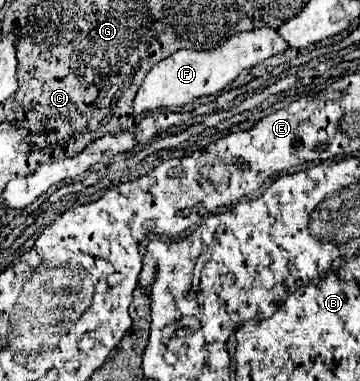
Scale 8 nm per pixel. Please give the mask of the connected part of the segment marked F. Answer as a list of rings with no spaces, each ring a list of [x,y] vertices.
[[[263,27],[253,29],[247,33],[239,33],[231,39],[227,39],[221,47],[213,51],[189,51],[179,49],[171,57],[157,63],[147,77],[143,79],[143,85],[139,87],[135,99],[133,99],[133,115],[141,115],[145,111],[161,109],[161,107],[183,107],[189,103],[195,103],[199,97],[215,95],[229,87],[237,79],[237,75],[245,69],[255,67],[257,63],[283,53],[287,49],[287,43],[277,35],[275,29]]]

